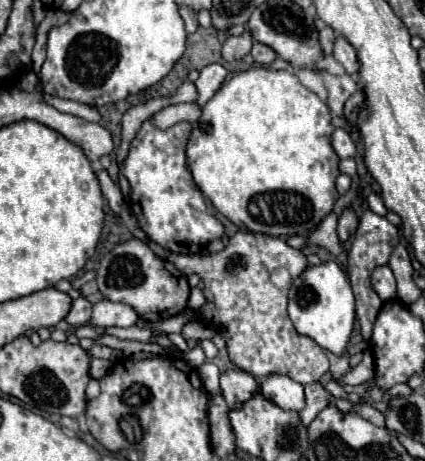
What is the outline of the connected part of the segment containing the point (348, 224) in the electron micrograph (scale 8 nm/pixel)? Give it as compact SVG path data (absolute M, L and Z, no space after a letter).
M351 207L343 209L343 213L338 218L337 233L341 241L347 241L355 231L357 231L359 219Z

